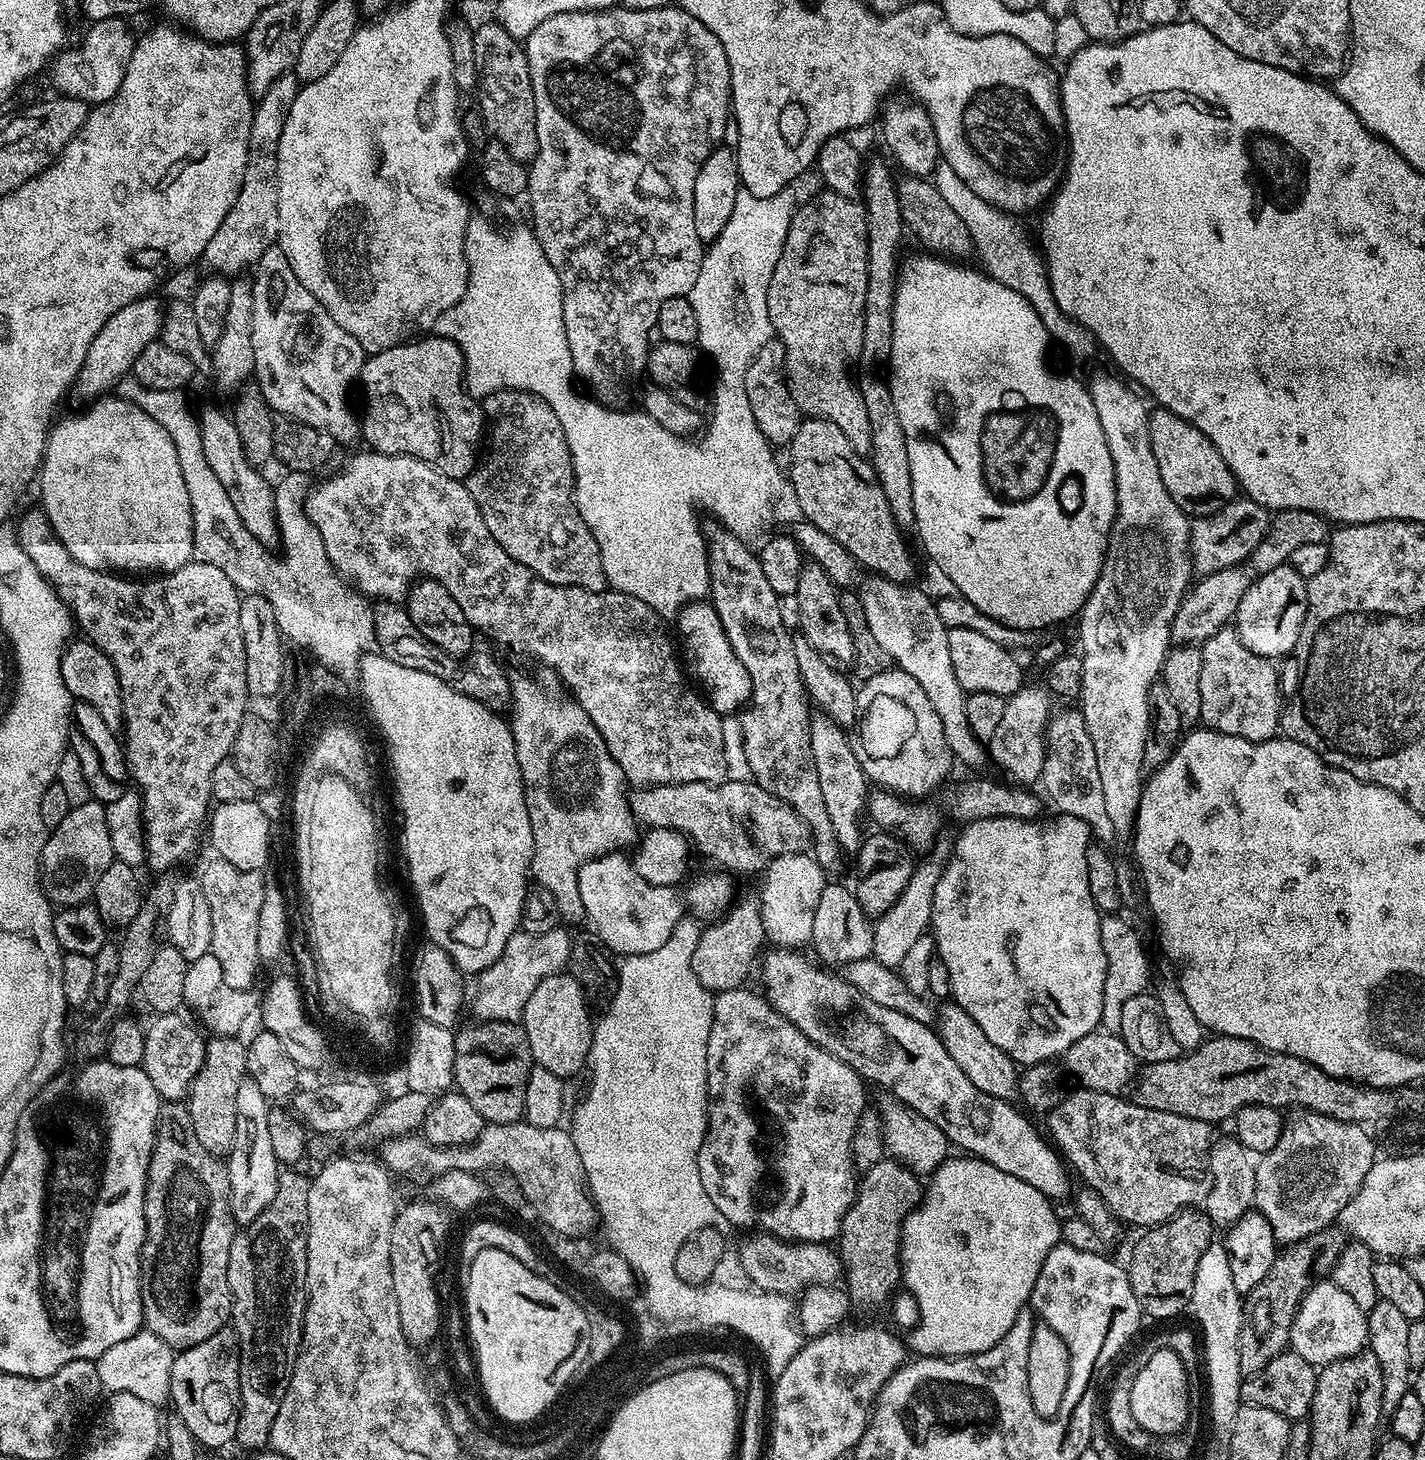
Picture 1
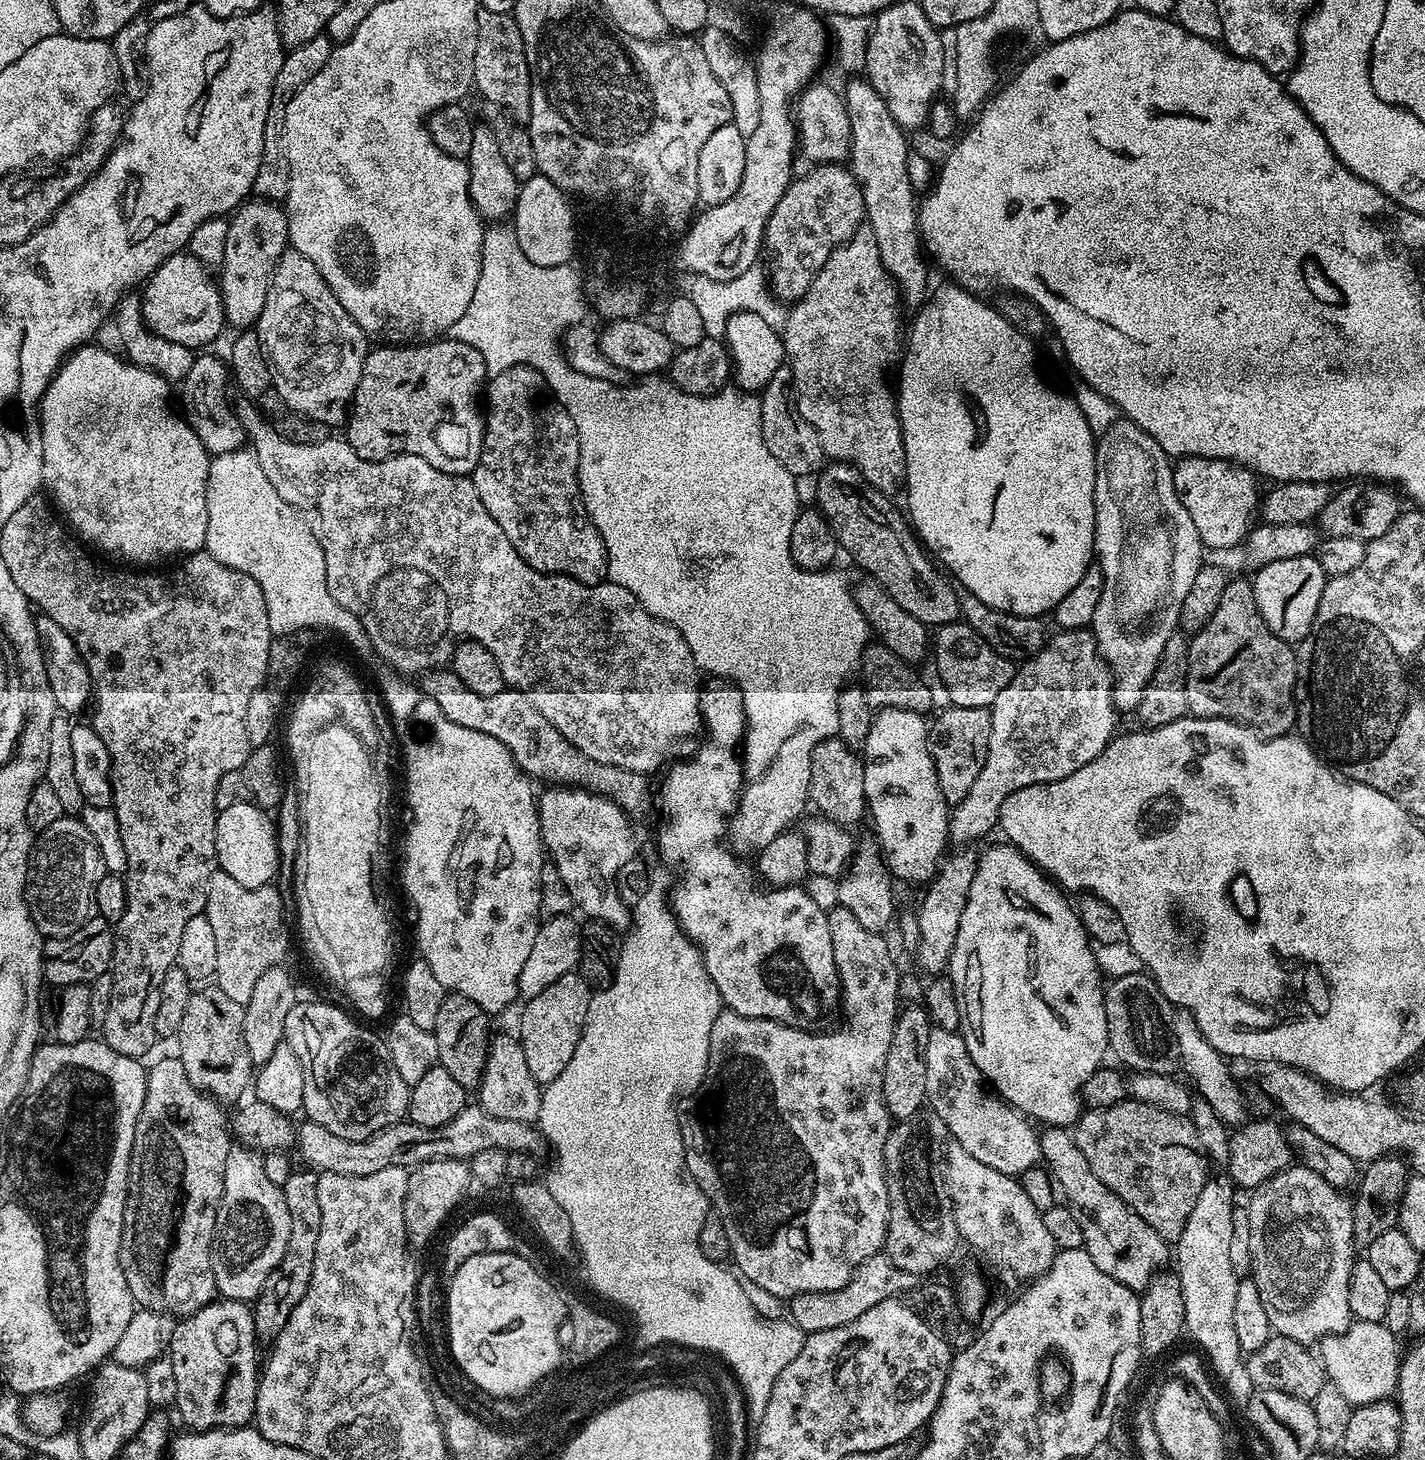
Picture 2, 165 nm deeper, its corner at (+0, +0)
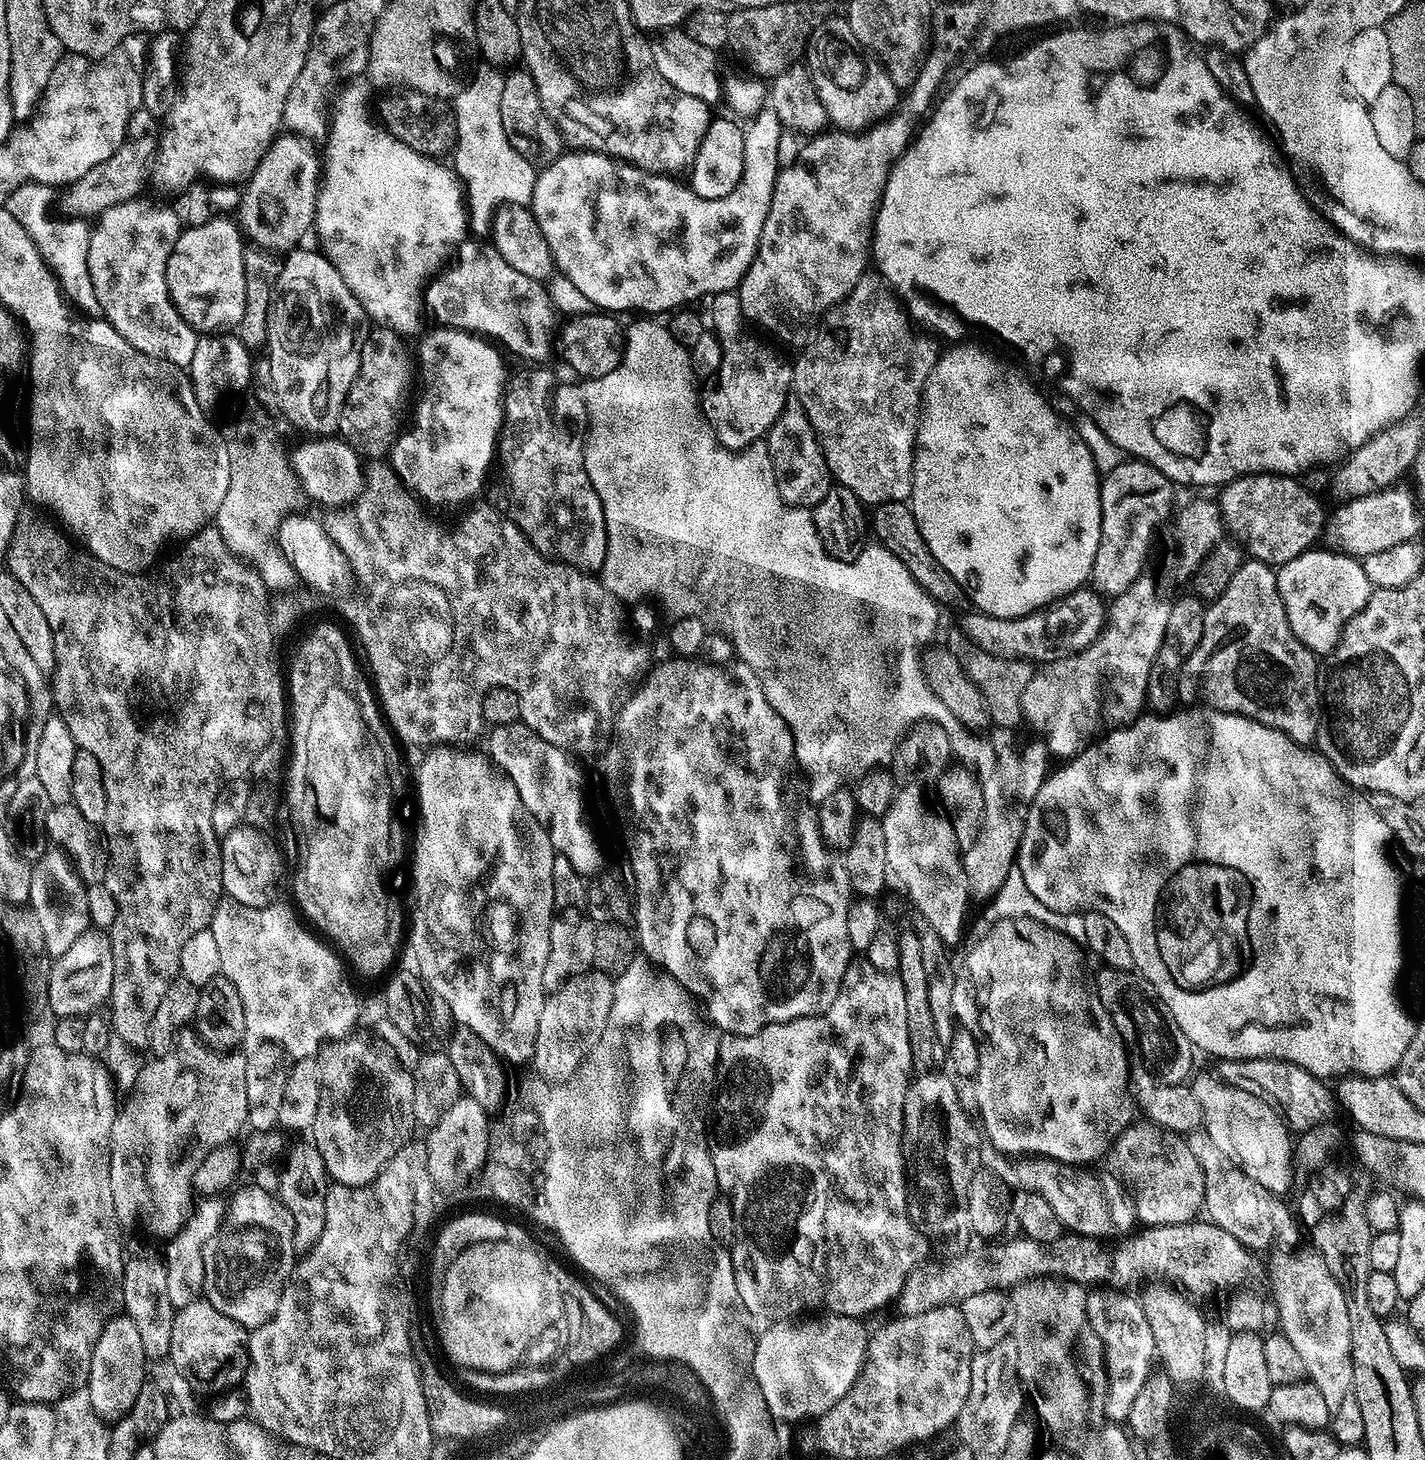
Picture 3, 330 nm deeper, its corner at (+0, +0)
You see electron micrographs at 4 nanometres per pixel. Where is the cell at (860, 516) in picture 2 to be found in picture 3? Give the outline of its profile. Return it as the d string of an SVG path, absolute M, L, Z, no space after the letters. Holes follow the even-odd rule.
M1087 587L1079 588L1069 596L1061 596L1052 604L1027 612L1018 618L994 618L985 612L968 610L962 631L974 646L1007 660L1047 662L1059 656L1068 656L1092 643L1100 635L1106 615L1106 604L1097 593Z

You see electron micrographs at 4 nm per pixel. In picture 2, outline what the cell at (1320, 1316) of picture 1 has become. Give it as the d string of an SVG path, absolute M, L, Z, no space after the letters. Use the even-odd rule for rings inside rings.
M1353 1319L1345 1332L1335 1336L1325 1336L1318 1345L1318 1355L1324 1365L1327 1379L1353 1406L1377 1403L1380 1400L1389 1399L1395 1393L1396 1383L1400 1377L1400 1362L1402 1348L1396 1345L1397 1333L1390 1331L1388 1325L1383 1322L1366 1322L1365 1320Z

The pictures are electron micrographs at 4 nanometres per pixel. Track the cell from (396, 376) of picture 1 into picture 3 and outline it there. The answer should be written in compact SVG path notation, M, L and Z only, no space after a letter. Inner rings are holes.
M369 327L368 337L359 341L360 365L358 374L344 399L340 415L339 435L361 457L384 458L392 451L397 436L402 431L400 415L408 400L408 375L413 375L414 360L408 357L408 348L400 333Z

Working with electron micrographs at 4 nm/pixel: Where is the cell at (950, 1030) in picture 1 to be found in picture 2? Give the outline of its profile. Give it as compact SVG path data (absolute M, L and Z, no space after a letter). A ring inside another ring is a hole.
M1048 1126L1039 1133L1040 1154L1043 1163L1048 1163L1058 1187L1064 1191L1066 1207L1074 1214L1082 1230L1084 1251L1090 1254L1094 1266L1102 1274L1110 1274L1122 1286L1137 1294L1143 1293L1151 1280L1165 1267L1168 1260L1169 1241L1164 1240L1150 1222L1146 1222L1137 1212L1130 1210L1086 1162L1086 1154L1078 1150L1075 1135L1064 1126Z

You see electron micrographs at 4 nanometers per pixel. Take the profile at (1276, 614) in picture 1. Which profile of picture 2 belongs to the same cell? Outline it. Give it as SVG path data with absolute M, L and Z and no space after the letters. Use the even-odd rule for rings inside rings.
M1310 555L1270 562L1255 573L1252 589L1266 626L1270 626L1278 638L1299 642L1311 637L1312 623L1318 614L1318 602L1322 602L1325 583L1326 577L1319 559Z

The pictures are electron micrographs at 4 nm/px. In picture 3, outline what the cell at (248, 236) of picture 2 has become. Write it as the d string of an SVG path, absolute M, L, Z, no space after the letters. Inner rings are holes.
M281 134L272 141L270 150L262 158L262 162L252 175L248 177L240 194L240 207L238 209L238 227L249 241L252 240L257 249L268 254L287 254L301 243L304 235L309 235L316 218L316 189L322 171L318 152L311 148L311 143L305 139L291 134Z

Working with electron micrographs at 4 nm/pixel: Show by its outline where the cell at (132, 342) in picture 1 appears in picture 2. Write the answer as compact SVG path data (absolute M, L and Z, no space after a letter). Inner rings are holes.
M185 250L176 252L170 258L166 258L166 262L162 262L162 266L157 272L153 272L143 285L144 301L140 304L140 312L143 323L151 332L157 332L162 338L166 338L170 342L178 342L178 346L186 346L193 350L200 350L203 344L208 344L211 340L216 340L220 336L220 331L225 331L226 321L224 318L224 307L222 306L222 298L220 290L215 279L208 277L209 269L200 261L197 256Z

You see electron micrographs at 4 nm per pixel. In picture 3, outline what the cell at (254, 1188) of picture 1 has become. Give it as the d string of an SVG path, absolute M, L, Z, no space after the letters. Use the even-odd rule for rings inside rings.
M255 1186L238 1188L231 1193L232 1201L227 1201L220 1225L202 1250L202 1262L205 1266L203 1299L208 1300L214 1310L222 1310L226 1318L234 1318L234 1322L251 1330L265 1324L274 1310L278 1310L282 1290L292 1274L298 1254L292 1245L294 1218L280 1201L279 1195Z

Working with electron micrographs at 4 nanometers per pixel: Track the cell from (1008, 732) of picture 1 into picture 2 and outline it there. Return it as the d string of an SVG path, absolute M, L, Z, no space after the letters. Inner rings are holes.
M1071 628L1069 630L1057 631L1037 656L1023 661L1015 669L1010 686L1006 686L1006 690L1002 690L1002 694L998 694L998 698L992 703L990 709L992 714L992 729L990 730L990 746L986 754L986 766L982 766L982 774L978 774L978 779L975 780L974 786L970 786L970 790L966 790L964 797L951 809L948 817L949 837L953 841L956 839L960 843L957 845L967 845L964 844L967 840L976 840L979 836L986 835L991 828L995 829L997 827L1002 802L1006 802L1006 798L1010 794L1014 794L1014 790L1022 790L1035 784L1049 784L1055 780L1061 780L1070 774L1074 774L1074 770L1082 770L1082 766L1094 762L1094 758L1098 758L1098 754L1102 754L1102 750L1112 741L1112 737L1117 735L1118 732L1118 728L1116 728L1118 709L1113 703L1112 689L1112 672L1109 670L1106 661L1101 658L1100 651L1096 649L1096 639L1092 637L1091 631L1088 628Z

